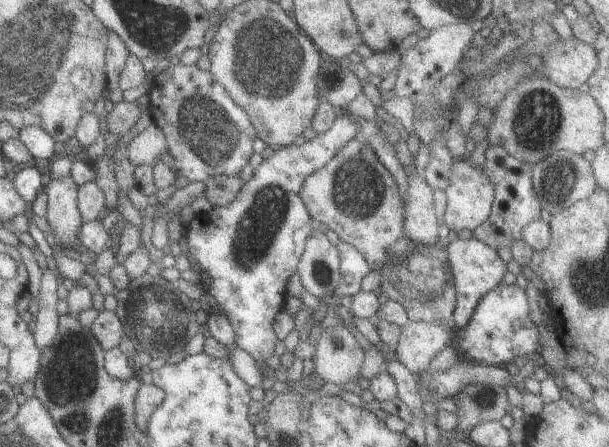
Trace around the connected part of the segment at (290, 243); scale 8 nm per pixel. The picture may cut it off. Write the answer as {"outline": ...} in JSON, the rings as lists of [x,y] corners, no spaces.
{"outline":[[[343,110],[331,127],[317,134],[315,138],[299,146],[291,144],[274,148],[273,154],[263,157],[259,166],[253,169],[253,176],[244,182],[237,196],[229,204],[212,208],[204,214],[194,215],[190,222],[184,224],[187,252],[199,264],[200,272],[205,272],[211,280],[206,292],[225,312],[224,316],[229,320],[233,330],[236,347],[247,352],[255,360],[261,373],[267,367],[265,360],[274,355],[274,346],[278,342],[272,323],[279,310],[283,308],[285,284],[289,277],[296,274],[304,244],[313,229],[318,227],[301,203],[299,190],[307,176],[321,168],[349,140],[357,136],[359,128],[357,120],[359,117]]]}

